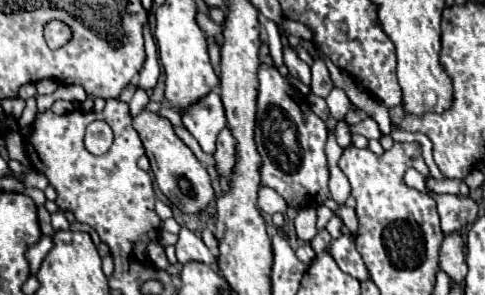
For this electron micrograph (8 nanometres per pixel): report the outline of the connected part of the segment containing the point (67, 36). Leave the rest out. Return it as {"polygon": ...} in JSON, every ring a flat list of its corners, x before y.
{"polygon":[[54,19,54,21,46,23,44,37,46,37,46,43,50,49,60,49,72,39,72,29,66,23]]}

